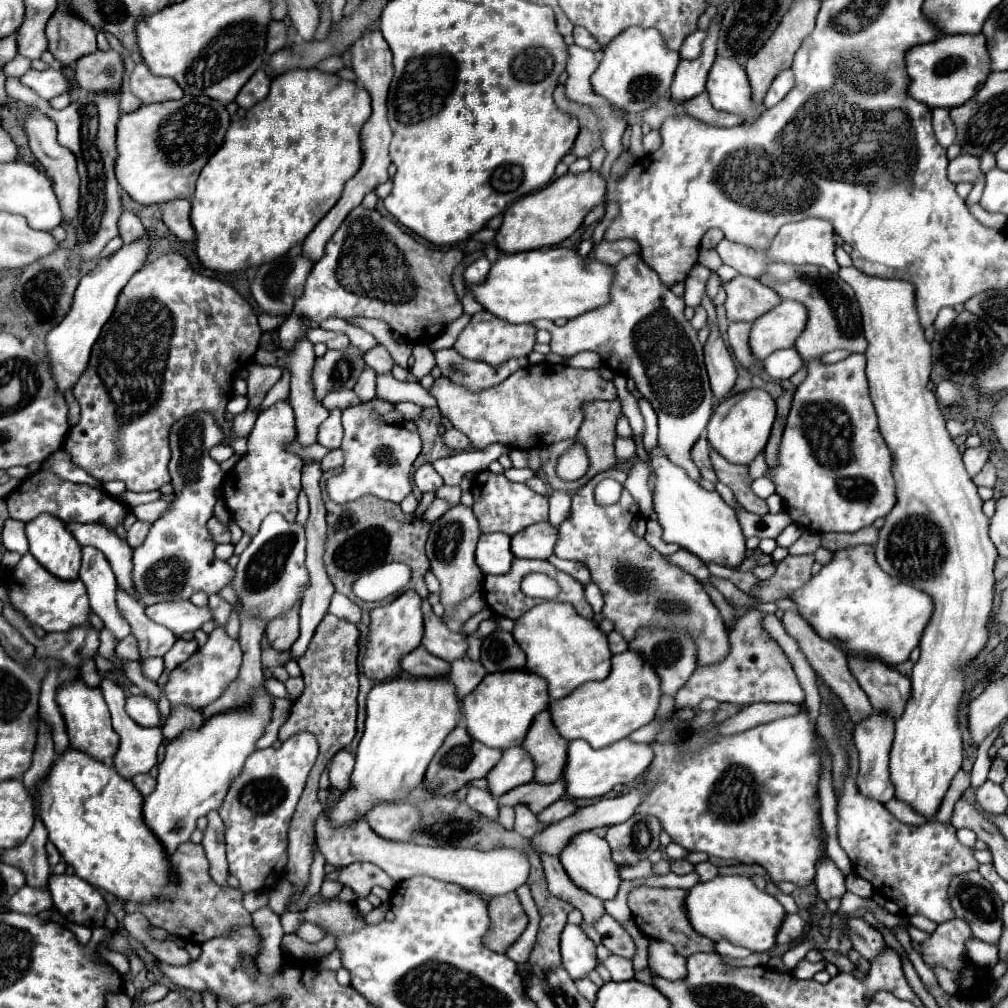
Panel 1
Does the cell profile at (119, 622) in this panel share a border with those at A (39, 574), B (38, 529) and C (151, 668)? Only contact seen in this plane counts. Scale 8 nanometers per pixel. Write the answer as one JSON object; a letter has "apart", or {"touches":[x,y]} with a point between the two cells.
{"A":{"touches":[86,593]},"B":{"touches":[80,561]},"C":"apart"}

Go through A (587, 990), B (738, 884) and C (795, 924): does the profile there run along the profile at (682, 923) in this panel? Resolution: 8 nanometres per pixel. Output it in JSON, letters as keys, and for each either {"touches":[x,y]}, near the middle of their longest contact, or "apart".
{"A":"apart","B":{"touches":[691,923]},"C":"apart"}

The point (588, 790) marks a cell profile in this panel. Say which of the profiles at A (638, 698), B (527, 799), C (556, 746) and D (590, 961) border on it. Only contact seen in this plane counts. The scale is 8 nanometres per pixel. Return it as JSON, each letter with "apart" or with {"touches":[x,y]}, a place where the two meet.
{"A":{"touches":[595,747]},"B":{"touches":[564,787]},"C":{"touches":[565,761]},"D":"apart"}

